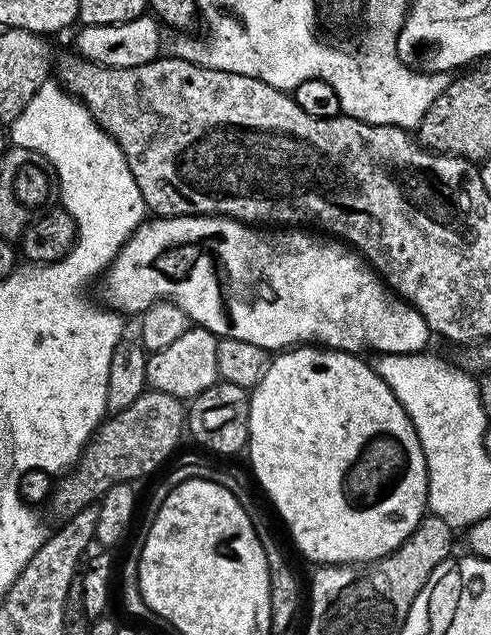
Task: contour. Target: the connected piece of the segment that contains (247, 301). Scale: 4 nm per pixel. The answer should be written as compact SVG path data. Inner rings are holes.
M190 214L176 218L155 216L150 220L143 221L133 231L122 249L119 250L119 254L110 266L107 267L102 275L102 282L104 298L102 298L102 301L112 311L122 312L124 315L135 314L134 316L139 316L155 302L172 302L187 313L188 319L194 325L204 326L209 332L213 332L216 338L220 340L225 338L245 340L249 344L257 344L261 348L265 348L268 352L282 352L300 344L314 344L320 348L346 350L348 352L375 350L376 355L418 354L428 349L427 338L432 337L431 330L419 313L408 302L401 301L399 295L392 292L387 283L377 276L376 271L369 268L363 255L352 249L350 245L344 244L334 237L324 236L319 232L308 232L303 228L260 228L258 225L238 222L235 218L229 218L222 214Z

